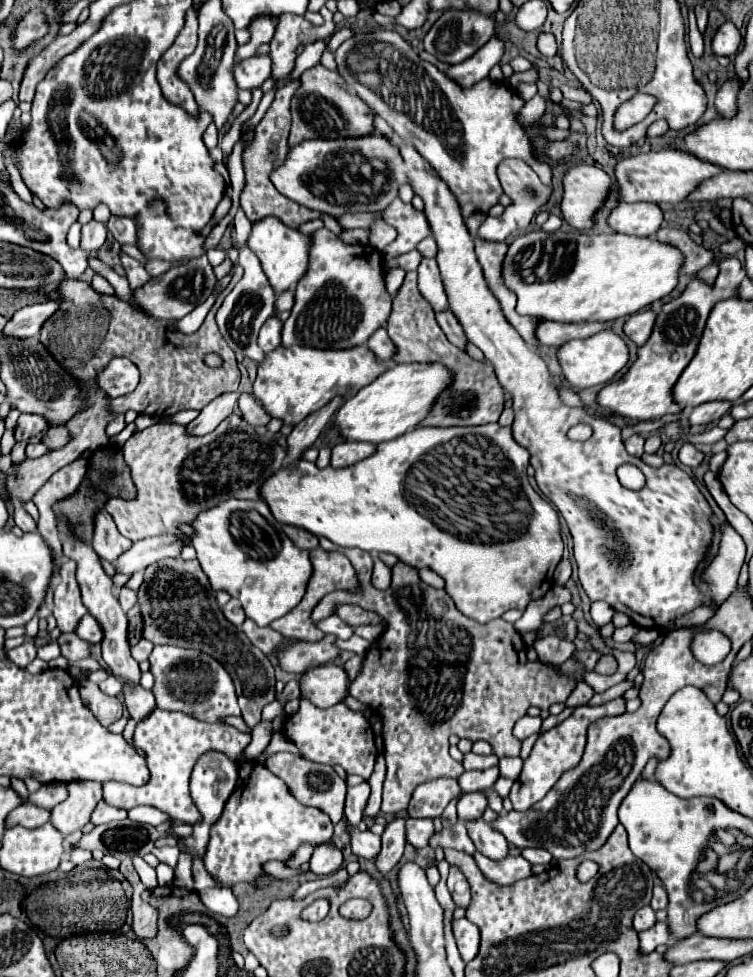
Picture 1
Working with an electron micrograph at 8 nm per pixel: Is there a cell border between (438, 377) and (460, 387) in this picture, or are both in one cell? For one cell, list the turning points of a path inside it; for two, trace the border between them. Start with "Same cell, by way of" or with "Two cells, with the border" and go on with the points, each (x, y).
Two cells, with the border (393, 364), (441, 363), (453, 374), (450, 386), (447, 386), (437, 396), (429, 415), (422, 419), (419, 426)

